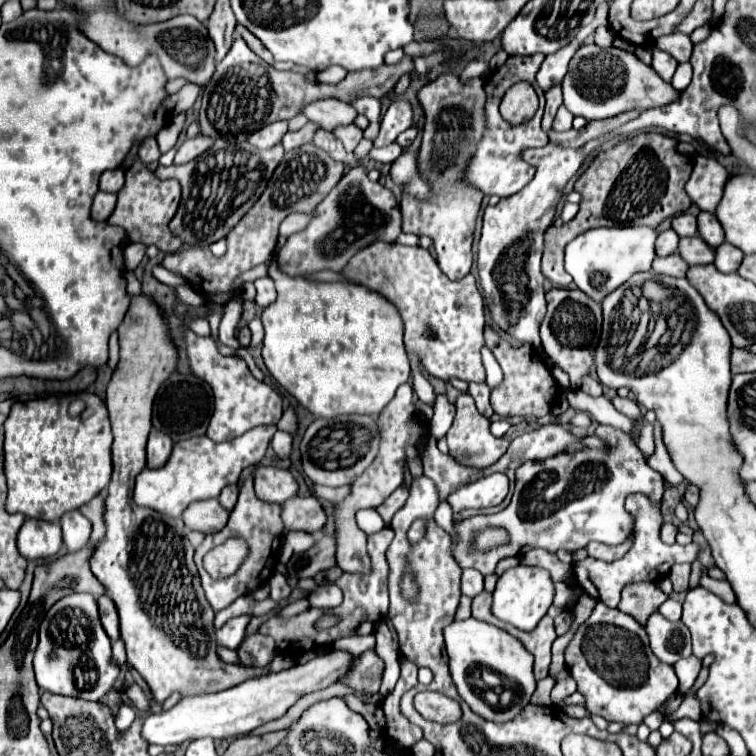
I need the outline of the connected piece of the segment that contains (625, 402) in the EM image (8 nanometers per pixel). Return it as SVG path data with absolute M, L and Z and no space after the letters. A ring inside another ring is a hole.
M614 397L614 399L612 399L612 403L614 403L614 407L616 407L620 413L624 413L624 415L626 415L626 417L630 417L630 419L636 419L636 417L640 415L640 409L638 409L636 401L632 401L632 399Z

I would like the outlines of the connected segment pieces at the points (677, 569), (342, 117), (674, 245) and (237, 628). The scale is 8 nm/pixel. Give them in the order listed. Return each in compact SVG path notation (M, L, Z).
M674 564L674 567L670 569L670 581L672 581L672 585L674 585L674 593L682 593L682 591L688 591L690 574L691 564Z
M318 99L314 103L308 103L302 113L310 121L320 123L320 127L332 131L336 125L348 125L354 121L356 111L350 107L350 103L344 103L340 99Z
M674 229L662 231L656 239L656 255L658 257L668 257L668 255L676 253L678 251L678 241L680 241L680 237L676 235Z
M238 615L228 619L228 623L224 623L224 627L220 631L216 631L218 643L230 649L236 649L240 645L240 641L246 635L246 625L252 619L252 615Z

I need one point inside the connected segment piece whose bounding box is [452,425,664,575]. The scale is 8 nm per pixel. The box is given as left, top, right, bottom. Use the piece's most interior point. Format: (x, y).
(565, 502)

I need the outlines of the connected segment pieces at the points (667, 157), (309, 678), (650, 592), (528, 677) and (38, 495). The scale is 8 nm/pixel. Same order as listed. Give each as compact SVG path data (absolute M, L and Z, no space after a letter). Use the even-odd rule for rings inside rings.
M640 133L620 141L610 151L598 153L592 165L576 181L574 189L582 193L578 215L560 229L546 231L546 247L542 255L542 275L558 287L572 283L564 269L564 247L580 233L594 227L624 227L624 225L652 225L658 227L664 219L684 213L690 207L690 197L684 191L692 173L692 157L678 155L676 139L660 133Z
M330 651L326 655L318 655L304 665L294 665L280 673L268 673L256 679L248 679L236 687L226 691L218 691L212 695L194 695L184 697L176 707L160 713L150 713L142 719L142 739L152 745L180 745L184 741L192 741L198 737L212 739L228 739L248 735L252 729L280 719L302 695L324 689L338 681L350 667L352 655L344 651Z
M632 583L622 591L622 601L618 605L620 611L632 615L638 623L646 623L648 617L668 599L668 595L656 583Z
M464 619L464 621L452 621L450 625L444 627L444 641L446 641L446 651L448 651L448 657L450 657L450 675L452 675L452 681L460 693L460 697L470 705L470 709L474 713L478 713L480 717L488 719L488 721L510 721L514 715L520 713L520 709L530 703L530 697L536 689L536 679L532 675L532 655L524 649L522 643L518 643L516 637L512 637L510 633L490 625L490 623L484 623L484 621L478 621L478 619ZM482 669L490 669L494 673L500 673L502 677L508 677L508 679L514 679L514 683L518 685L518 701L508 707L508 709L500 709L500 707L492 707L488 705L482 695L476 691L476 675L482 671Z
M76 393L64 399L16 401L4 423L4 432L4 473L8 481L6 511L44 521L62 517L60 527L66 549L70 553L80 551L90 539L92 523L74 509L80 509L108 487L112 475L112 433L104 401L94 393ZM74 399L84 403L82 413L76 417L68 413Z

